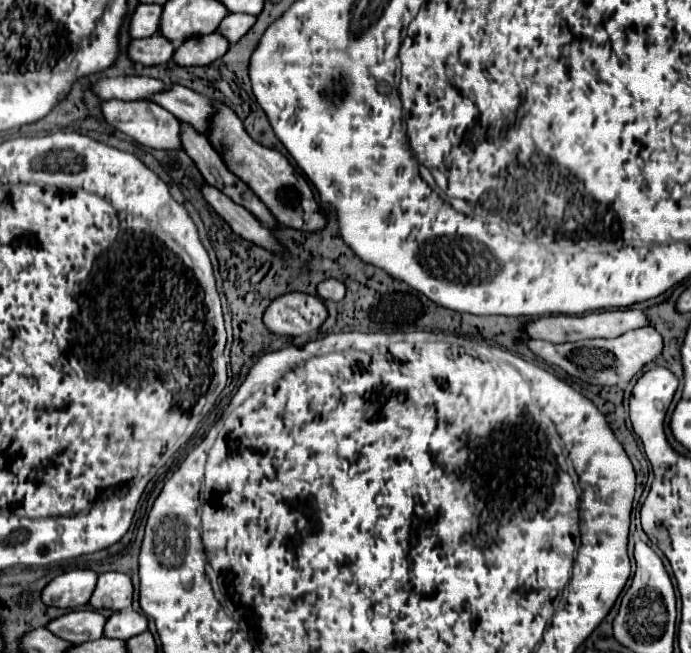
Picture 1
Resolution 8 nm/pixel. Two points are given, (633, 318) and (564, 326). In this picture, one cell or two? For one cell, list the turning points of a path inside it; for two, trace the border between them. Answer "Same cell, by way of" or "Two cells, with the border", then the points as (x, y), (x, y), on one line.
Same cell, by way of (593, 322)

